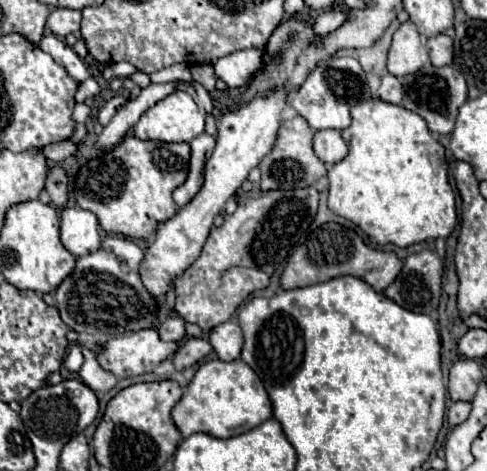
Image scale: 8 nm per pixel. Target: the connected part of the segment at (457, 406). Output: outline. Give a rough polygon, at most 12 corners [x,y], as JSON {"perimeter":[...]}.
{"perimeter":[[455,402],[447,410],[449,424],[465,422],[471,404]]}

